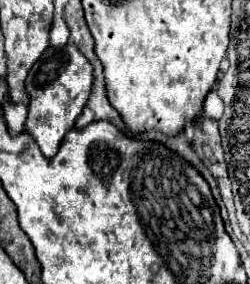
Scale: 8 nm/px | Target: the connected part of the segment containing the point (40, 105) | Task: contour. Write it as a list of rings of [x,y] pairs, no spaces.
[[[66,45],[60,49],[48,47],[44,55],[32,65],[32,71],[26,77],[26,93],[30,97],[28,117],[24,131],[36,141],[44,155],[54,157],[64,135],[74,129],[76,117],[82,113],[92,87],[92,65],[90,61],[74,47]]]

